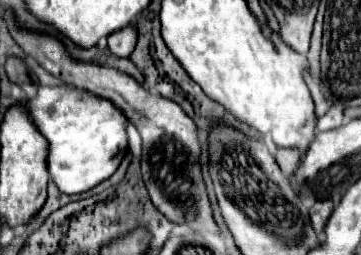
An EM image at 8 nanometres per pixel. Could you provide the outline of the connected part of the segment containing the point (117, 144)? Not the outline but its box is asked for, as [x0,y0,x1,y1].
[29,84,129,194]

